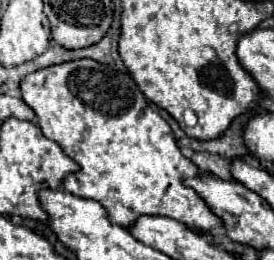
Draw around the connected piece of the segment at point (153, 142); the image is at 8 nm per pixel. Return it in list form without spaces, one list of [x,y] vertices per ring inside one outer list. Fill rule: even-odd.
[[[78,59],[50,65],[28,75],[20,83],[20,89],[22,99],[34,109],[42,133],[56,141],[62,151],[82,167],[78,173],[70,173],[64,179],[64,189],[82,199],[98,201],[108,211],[108,219],[114,225],[132,227],[142,215],[164,215],[204,231],[222,227],[222,219],[212,213],[206,201],[194,189],[184,185],[184,179],[200,175],[198,167],[182,155],[170,125],[150,109],[144,93],[128,73],[120,73],[92,59]]]

